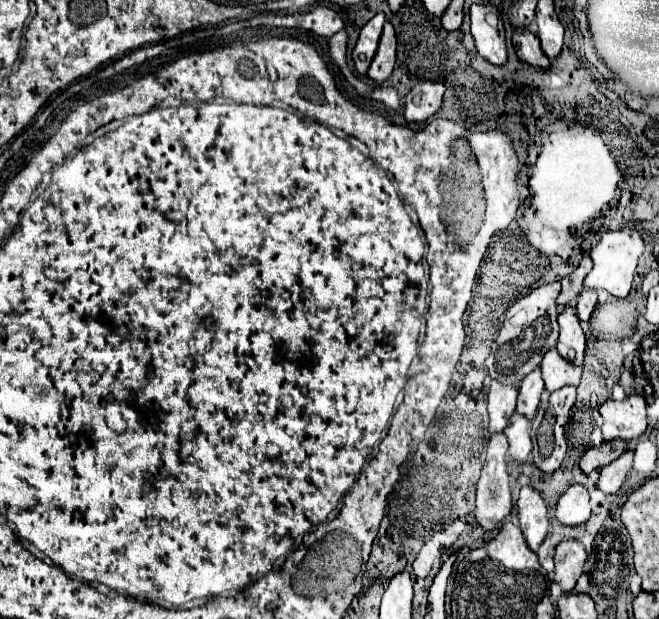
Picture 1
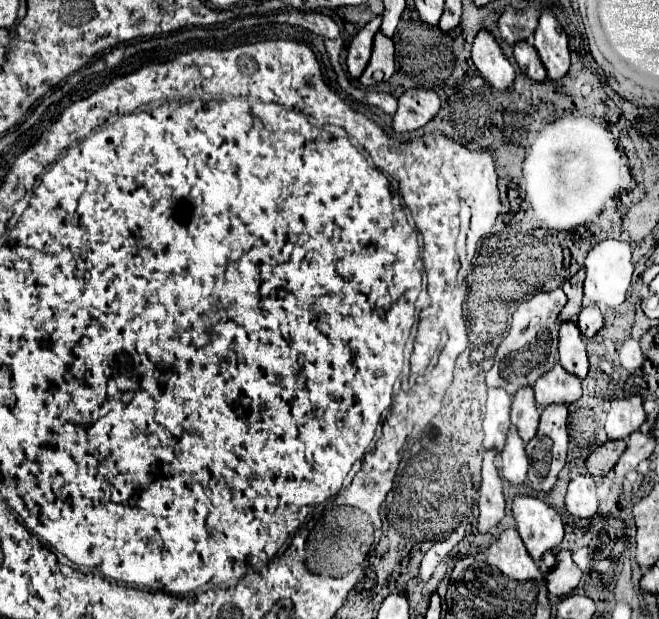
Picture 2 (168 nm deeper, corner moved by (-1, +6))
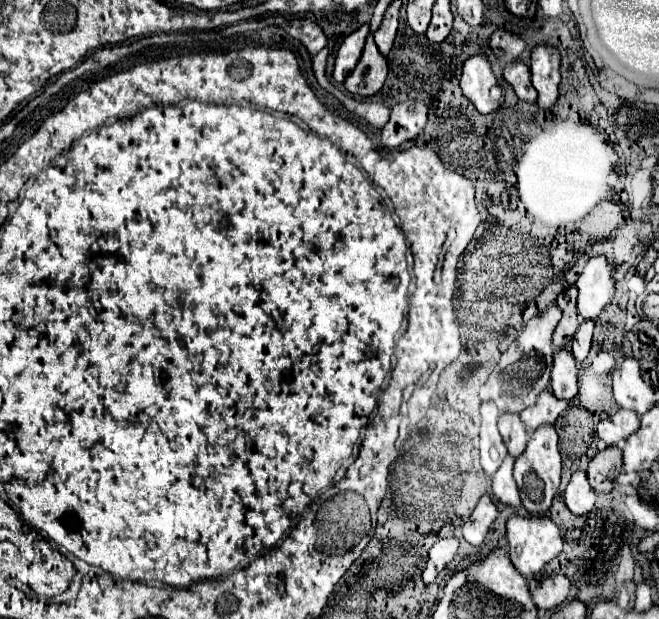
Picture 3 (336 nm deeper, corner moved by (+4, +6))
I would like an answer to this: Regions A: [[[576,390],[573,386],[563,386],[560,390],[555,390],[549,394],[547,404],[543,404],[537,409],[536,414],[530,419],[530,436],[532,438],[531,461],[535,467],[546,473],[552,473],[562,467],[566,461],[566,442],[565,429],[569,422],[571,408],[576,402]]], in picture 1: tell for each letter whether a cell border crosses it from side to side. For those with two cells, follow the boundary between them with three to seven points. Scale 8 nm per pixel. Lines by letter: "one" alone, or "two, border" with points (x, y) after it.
A: one

